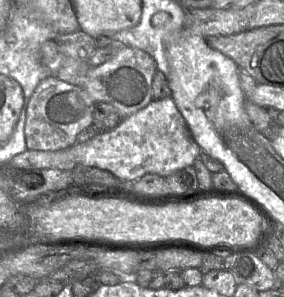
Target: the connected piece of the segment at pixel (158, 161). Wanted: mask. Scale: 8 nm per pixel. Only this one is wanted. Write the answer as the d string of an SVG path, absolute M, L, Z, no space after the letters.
M167 97L153 99L145 108L122 118L114 129L98 132L89 141L81 143L79 164L108 171L122 183L130 184L146 174L166 178L192 166L201 153L173 98Z

